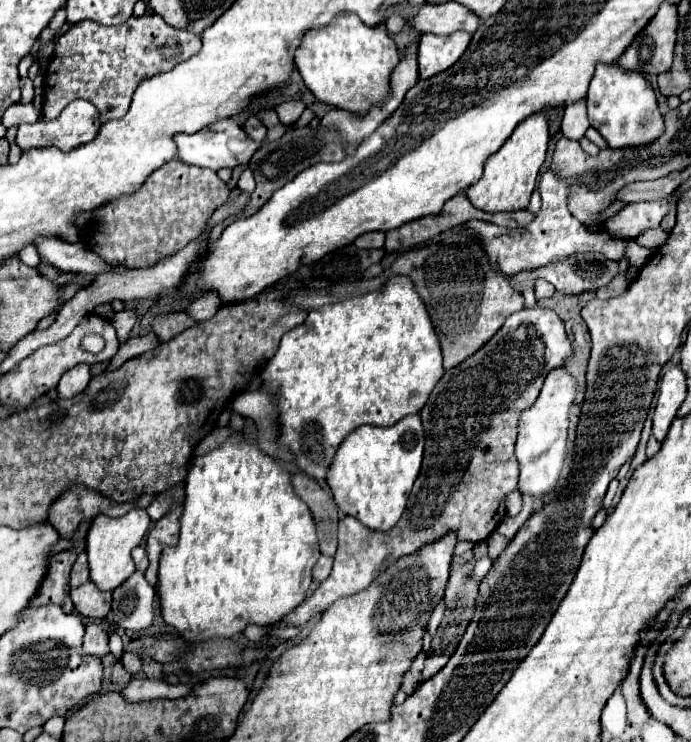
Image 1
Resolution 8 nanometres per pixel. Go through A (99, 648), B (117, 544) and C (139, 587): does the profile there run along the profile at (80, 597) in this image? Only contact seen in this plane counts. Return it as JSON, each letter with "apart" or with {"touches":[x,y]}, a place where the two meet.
{"A":{"touches":[94,620]},"B":{"touches":[98,587]},"C":{"touches":[111,600]}}

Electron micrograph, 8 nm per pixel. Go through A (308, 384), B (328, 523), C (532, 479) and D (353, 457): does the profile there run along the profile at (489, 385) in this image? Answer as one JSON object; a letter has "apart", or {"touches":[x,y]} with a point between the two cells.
{"A":{"touches":[431,391]},"B":{"touches":[337,536]},"C":{"touches":[519,420]},"D":{"touches":[409,492]}}

